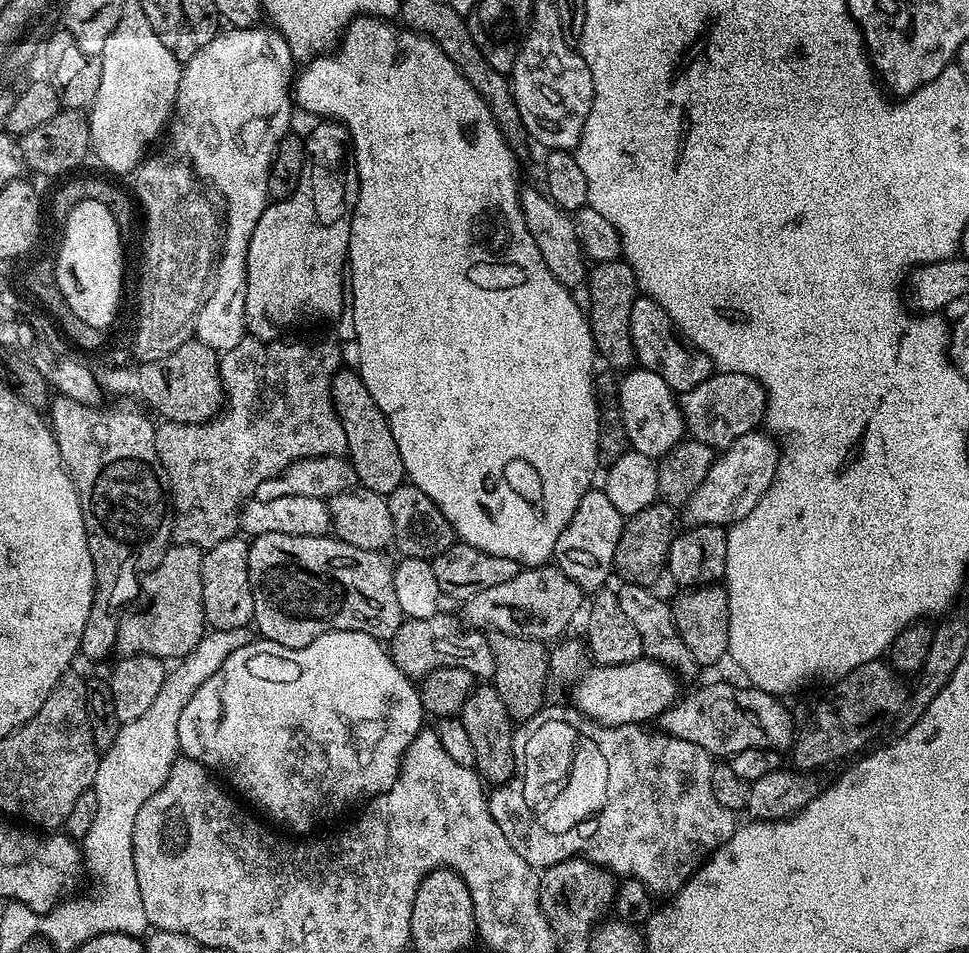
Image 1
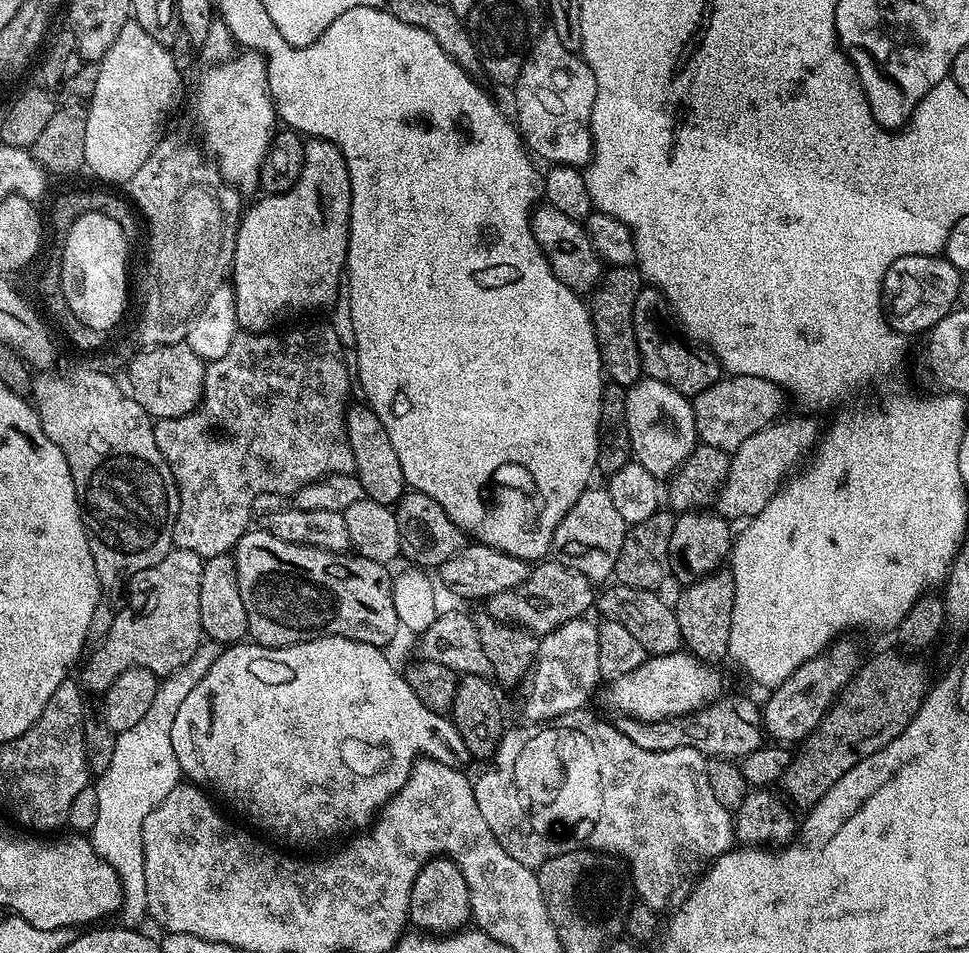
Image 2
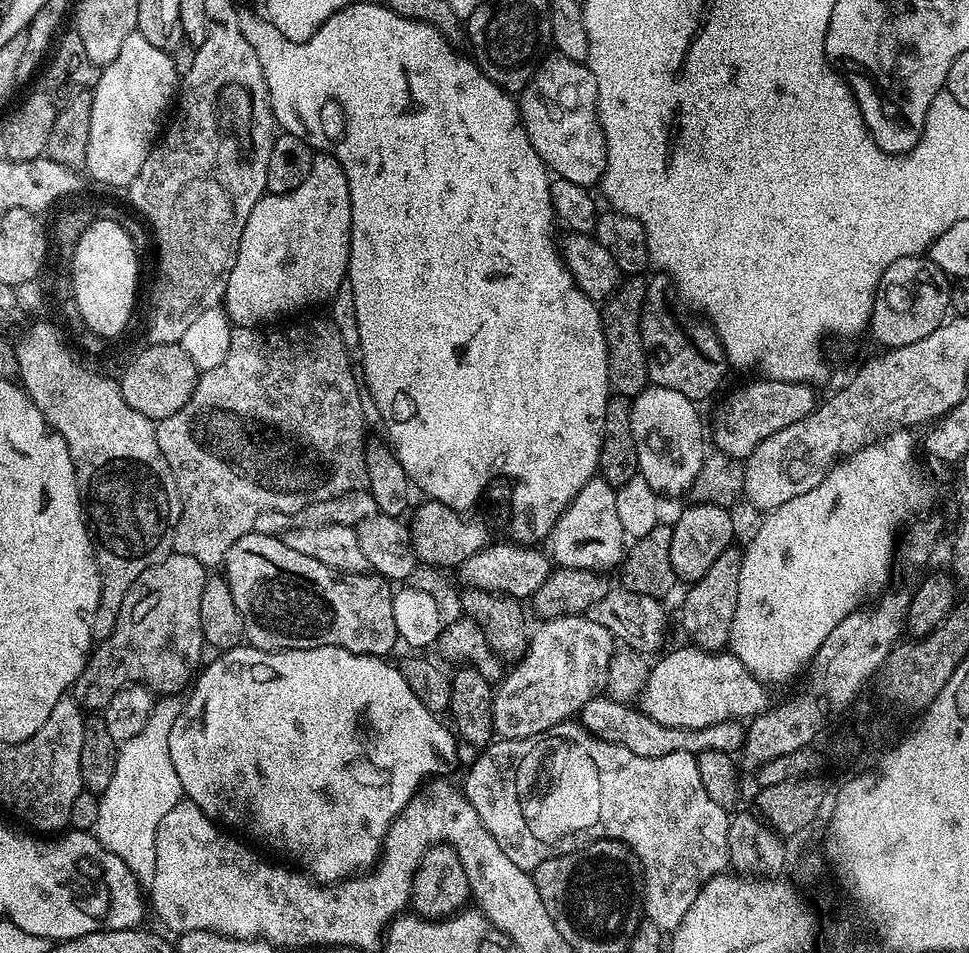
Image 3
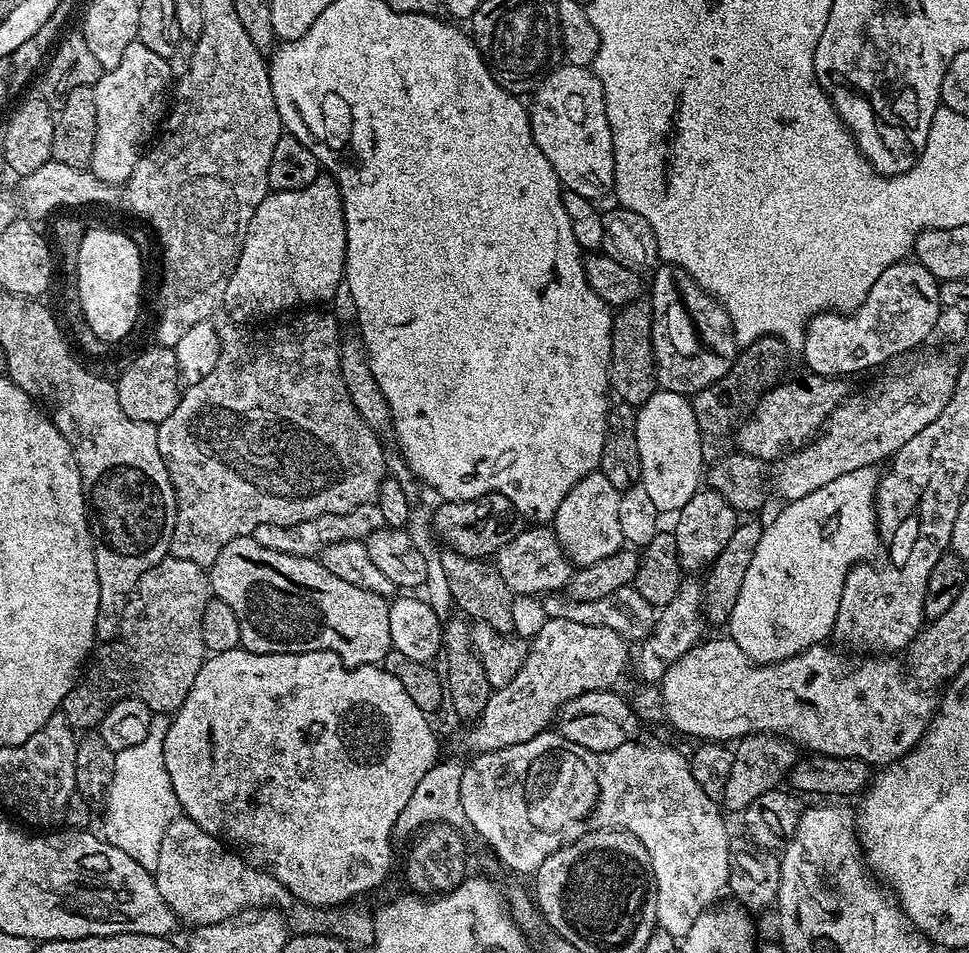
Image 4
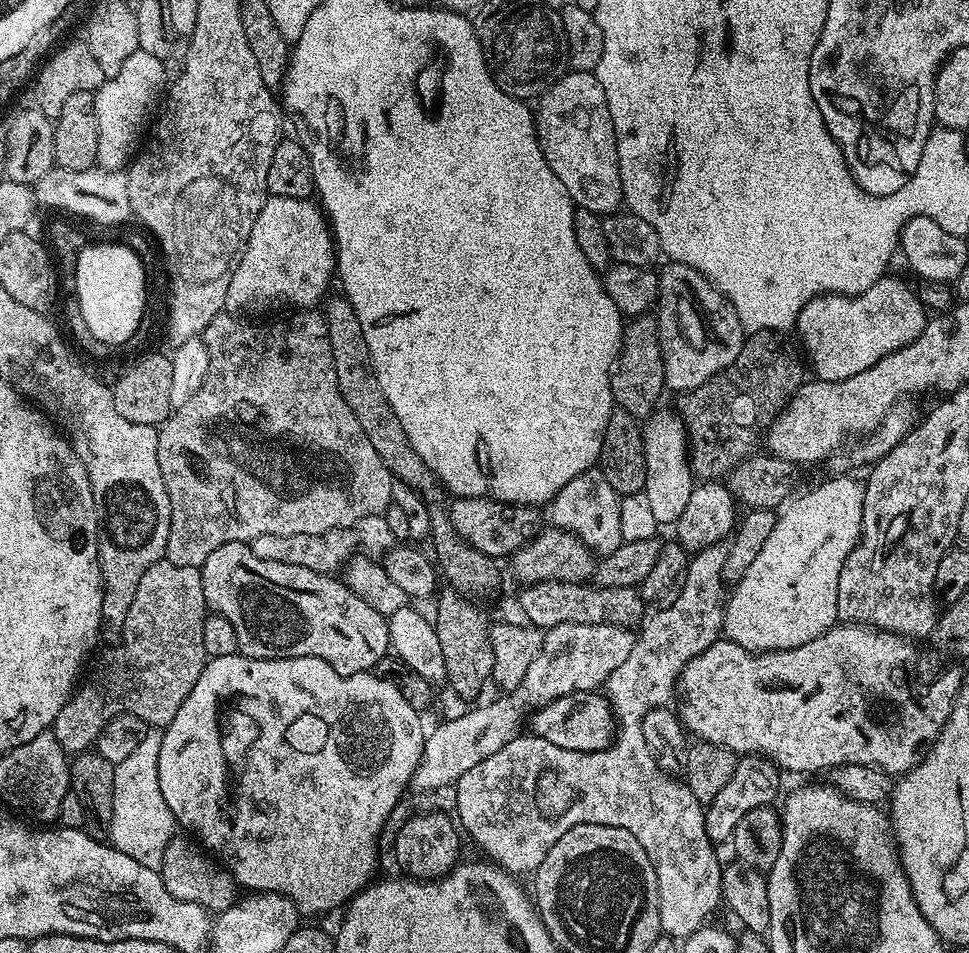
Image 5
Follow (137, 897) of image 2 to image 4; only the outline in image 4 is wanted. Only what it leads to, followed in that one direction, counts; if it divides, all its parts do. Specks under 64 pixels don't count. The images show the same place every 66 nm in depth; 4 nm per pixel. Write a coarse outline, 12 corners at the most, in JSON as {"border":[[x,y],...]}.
{"border":[[167,715],[116,753],[104,839],[155,873],[182,812],[166,774]]}

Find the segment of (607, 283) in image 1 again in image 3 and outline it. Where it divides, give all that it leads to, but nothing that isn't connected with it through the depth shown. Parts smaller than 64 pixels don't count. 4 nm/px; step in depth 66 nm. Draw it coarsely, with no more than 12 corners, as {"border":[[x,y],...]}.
{"border":[[640,274],[603,301],[613,393],[648,387],[640,333],[648,289]]}

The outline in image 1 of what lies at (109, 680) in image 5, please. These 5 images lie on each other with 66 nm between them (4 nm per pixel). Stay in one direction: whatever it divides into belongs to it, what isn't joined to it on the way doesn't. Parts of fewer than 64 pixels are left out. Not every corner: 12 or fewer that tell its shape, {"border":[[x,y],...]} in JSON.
{"border":[[173,543],[119,613],[117,653],[185,656],[204,637],[202,558]]}

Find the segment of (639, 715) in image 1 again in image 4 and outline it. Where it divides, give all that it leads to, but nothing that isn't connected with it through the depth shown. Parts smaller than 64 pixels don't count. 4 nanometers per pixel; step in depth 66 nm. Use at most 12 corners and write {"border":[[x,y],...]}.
{"border":[[705,639],[658,681],[700,742],[902,759],[938,708],[899,659]]}

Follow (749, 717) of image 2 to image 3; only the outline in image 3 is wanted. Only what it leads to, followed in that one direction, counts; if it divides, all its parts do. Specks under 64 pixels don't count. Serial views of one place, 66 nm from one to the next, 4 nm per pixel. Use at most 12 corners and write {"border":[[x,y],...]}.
{"border":[[595,696],[580,727],[639,756],[735,753],[739,720],[705,728],[654,722],[639,707]]}

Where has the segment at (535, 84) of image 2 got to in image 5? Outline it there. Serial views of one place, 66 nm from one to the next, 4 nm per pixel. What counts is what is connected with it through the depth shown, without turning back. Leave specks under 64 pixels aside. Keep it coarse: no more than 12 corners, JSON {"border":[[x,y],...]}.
{"border":[[595,72],[539,97],[536,136],[573,205],[624,204],[616,131]]}

